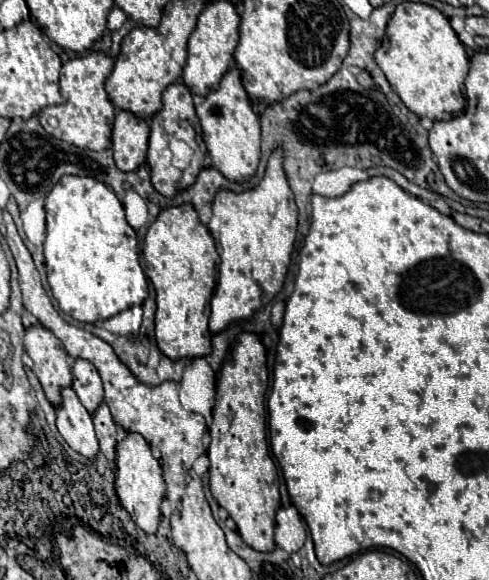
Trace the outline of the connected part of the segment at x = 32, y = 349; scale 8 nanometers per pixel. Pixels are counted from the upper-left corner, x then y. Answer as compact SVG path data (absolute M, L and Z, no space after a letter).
M43 325L25 331L25 351L33 359L33 371L39 377L47 399L59 405L59 389L71 385L71 359L63 343Z

